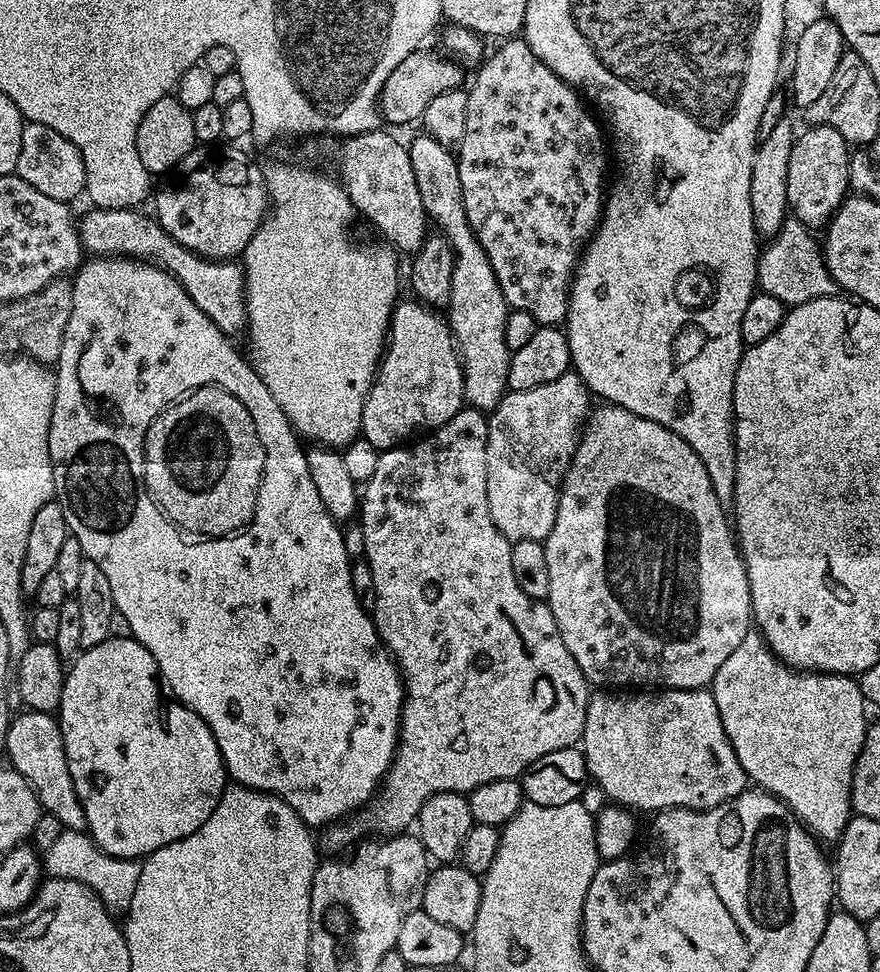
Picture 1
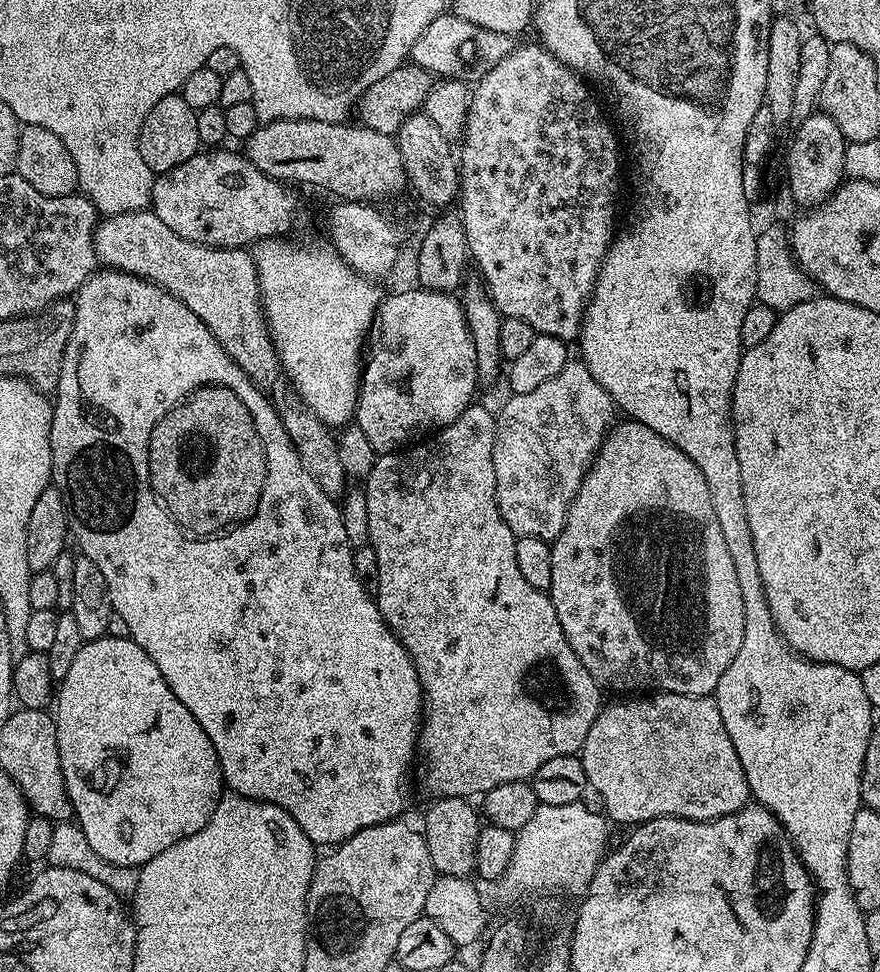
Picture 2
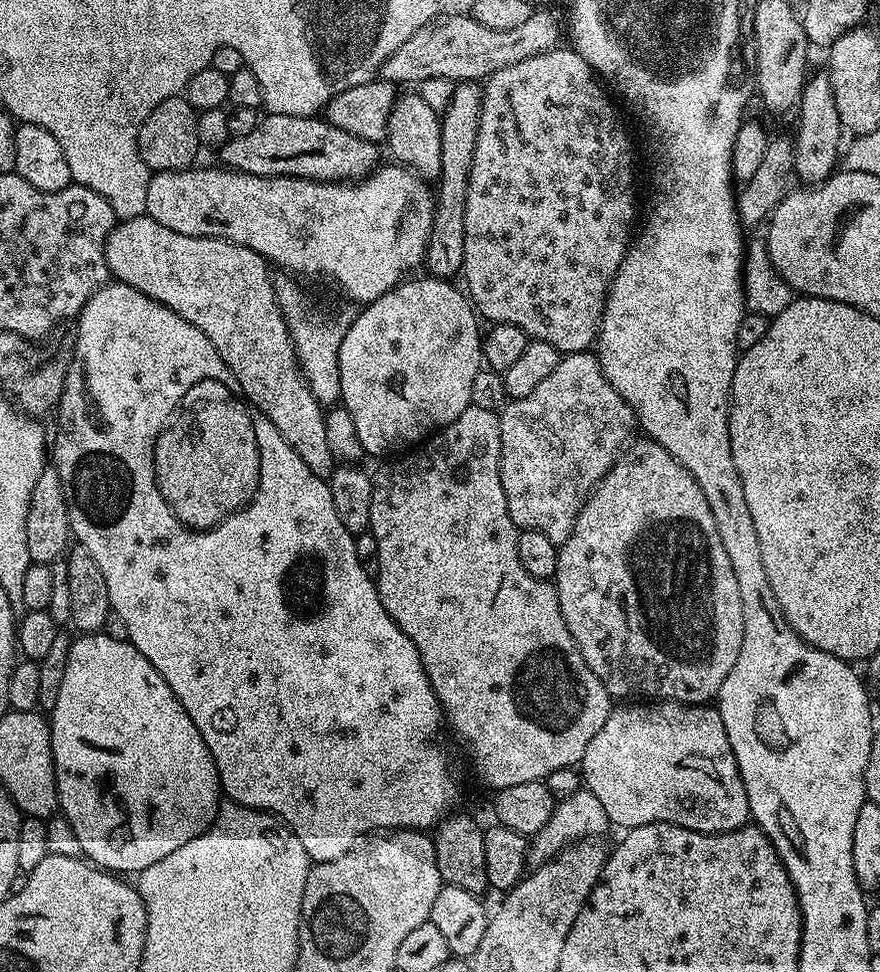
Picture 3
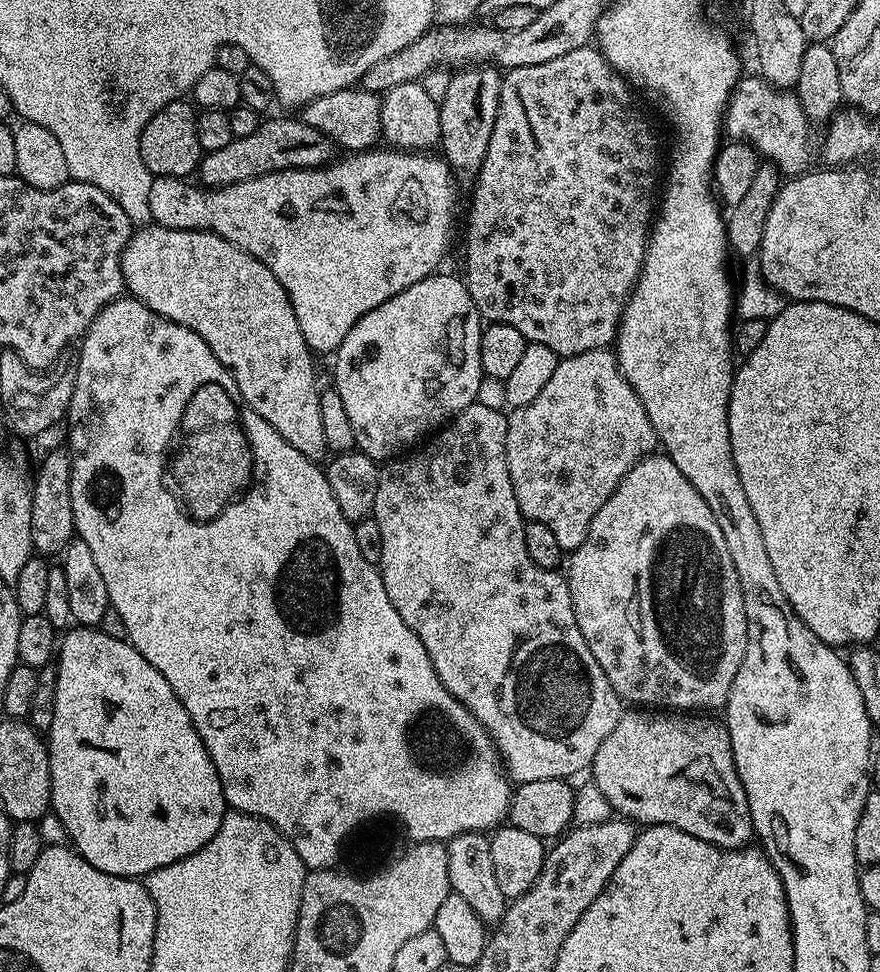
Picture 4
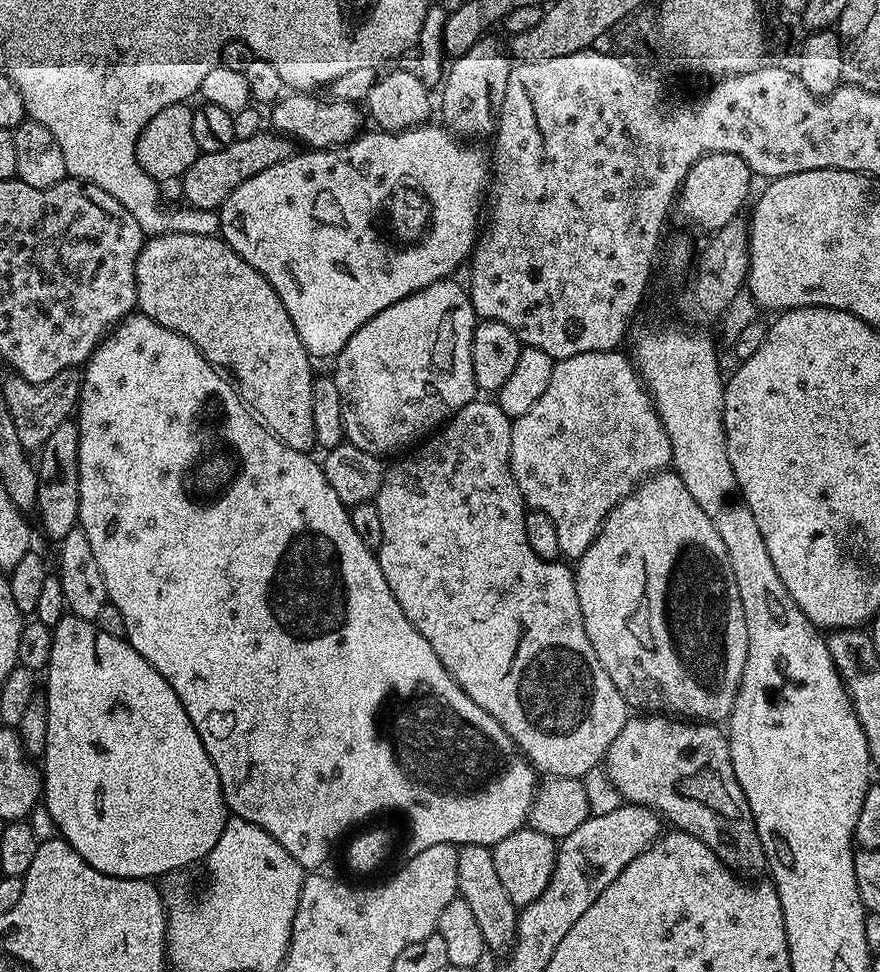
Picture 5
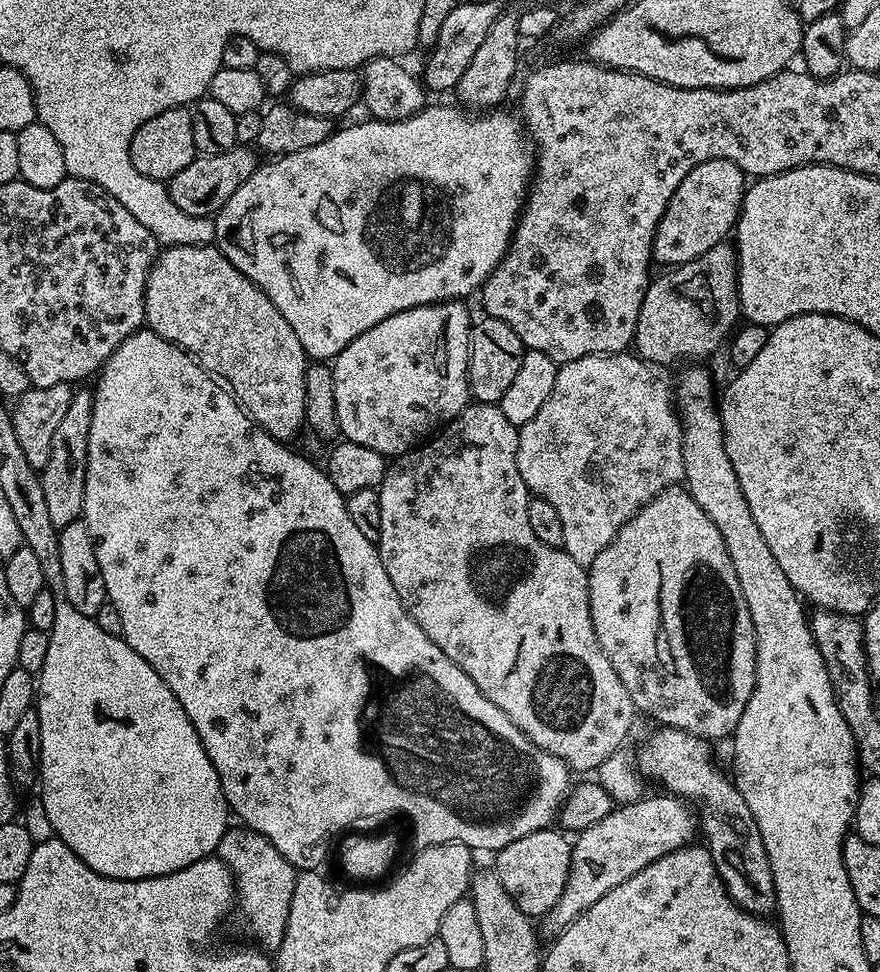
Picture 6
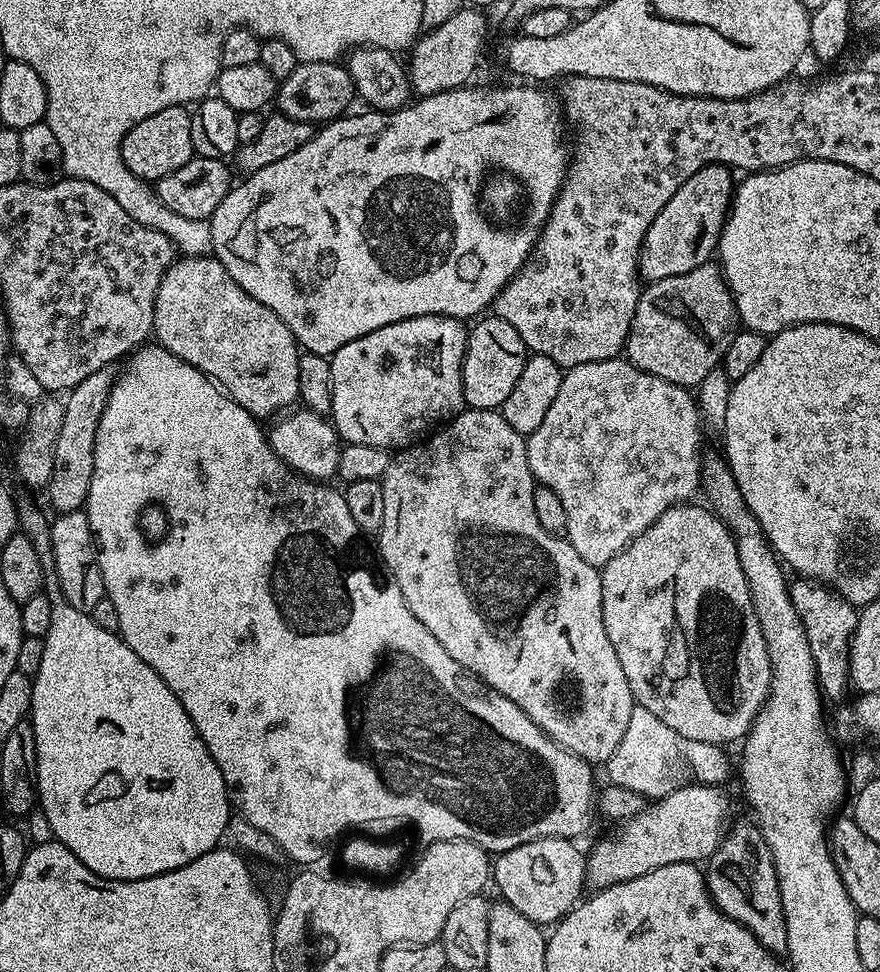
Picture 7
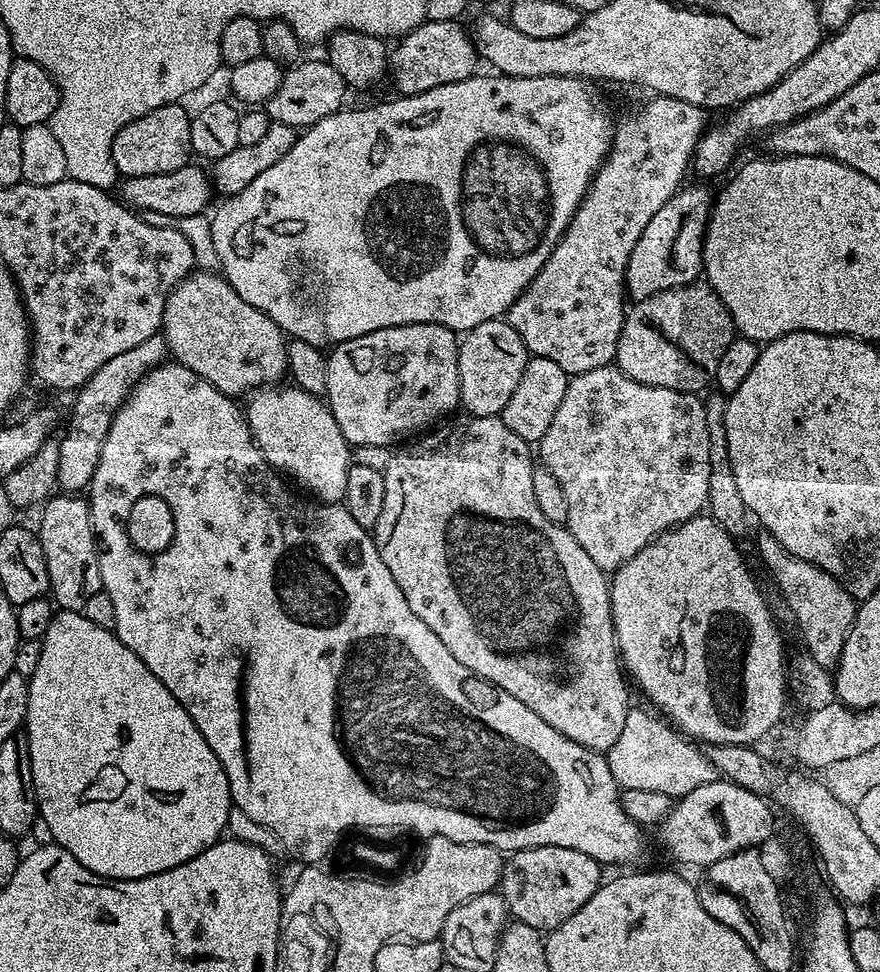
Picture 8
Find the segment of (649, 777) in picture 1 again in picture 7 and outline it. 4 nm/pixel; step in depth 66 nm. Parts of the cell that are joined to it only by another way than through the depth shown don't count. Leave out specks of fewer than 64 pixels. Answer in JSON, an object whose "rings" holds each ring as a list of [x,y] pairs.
{"rings":[[[733,823],[724,833],[718,850],[706,862],[708,892],[712,900],[728,917],[750,930],[762,942],[767,952],[784,954],[788,951],[786,918],[782,910],[776,867],[767,842],[755,823]]]}

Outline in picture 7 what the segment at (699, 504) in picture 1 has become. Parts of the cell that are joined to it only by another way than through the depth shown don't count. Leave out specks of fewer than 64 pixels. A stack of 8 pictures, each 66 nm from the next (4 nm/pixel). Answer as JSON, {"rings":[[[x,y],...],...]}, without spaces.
{"rings":[[[696,502],[676,504],[662,518],[658,518],[634,542],[617,554],[612,561],[605,564],[601,573],[602,582],[602,622],[606,622],[606,634],[610,637],[610,646],[614,646],[614,654],[618,654],[618,662],[622,662],[622,671],[626,674],[626,682],[630,682],[632,699],[639,707],[651,710],[657,718],[662,718],[670,730],[682,734],[682,738],[690,738],[694,742],[710,742],[728,746],[731,740],[743,741],[760,709],[768,701],[768,692],[772,688],[772,667],[766,638],[762,638],[762,626],[758,622],[758,614],[754,612],[754,602],[750,596],[750,586],[746,582],[746,574],[742,574],[742,562],[738,562],[736,540],[732,532],[723,524],[716,513],[707,507],[699,508]]]}

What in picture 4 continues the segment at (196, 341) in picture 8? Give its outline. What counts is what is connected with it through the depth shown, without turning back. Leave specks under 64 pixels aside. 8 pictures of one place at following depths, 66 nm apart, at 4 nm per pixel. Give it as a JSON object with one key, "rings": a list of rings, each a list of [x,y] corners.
{"rings":[[[140,226],[133,231],[130,242],[125,246],[124,252],[120,256],[120,269],[122,270],[127,295],[131,296],[133,300],[142,302],[150,310],[154,310],[154,314],[178,322],[178,326],[186,326],[186,330],[194,330],[194,334],[198,334],[198,338],[202,338],[202,342],[206,342],[206,346],[210,346],[210,350],[214,350],[214,358],[218,358],[218,362],[222,362],[225,370],[235,378],[236,392],[239,399],[244,399],[248,403],[245,405],[251,411],[262,414],[262,418],[266,418],[266,422],[270,422],[270,426],[274,426],[274,430],[278,430],[278,434],[282,434],[282,438],[286,438],[286,442],[290,442],[290,446],[294,446],[294,450],[306,454],[306,458],[317,462],[323,461],[323,456],[327,457],[329,455],[326,446],[326,433],[322,430],[322,406],[320,405],[322,388],[321,385],[316,385],[316,364],[312,361],[314,353],[308,347],[306,338],[298,326],[298,318],[294,318],[292,297],[286,294],[282,282],[278,282],[278,278],[274,278],[274,274],[270,274],[270,270],[265,264],[258,258],[251,256],[246,250],[234,246],[216,232]]]}

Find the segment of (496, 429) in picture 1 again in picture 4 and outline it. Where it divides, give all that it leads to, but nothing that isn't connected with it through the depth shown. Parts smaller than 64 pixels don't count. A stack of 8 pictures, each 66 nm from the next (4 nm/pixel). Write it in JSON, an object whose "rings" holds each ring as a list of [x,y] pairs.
{"rings":[[[608,348],[586,350],[586,354],[563,357],[560,365],[554,370],[554,375],[550,377],[550,382],[546,382],[546,386],[542,389],[542,394],[538,394],[538,398],[534,398],[534,402],[530,402],[526,406],[511,409],[507,413],[507,417],[506,462],[510,470],[510,482],[514,486],[514,498],[518,498],[518,510],[524,515],[525,521],[533,520],[534,522],[542,522],[544,526],[550,526],[554,538],[558,538],[558,546],[562,546],[565,553],[568,554],[578,546],[582,546],[594,514],[598,514],[598,510],[602,510],[606,498],[610,498],[610,494],[614,494],[614,490],[620,485],[625,474],[635,464],[639,464],[646,454],[655,453],[658,448],[656,431],[654,426],[650,426],[650,418],[646,418],[646,410],[642,406],[638,394],[630,386],[630,382],[624,380],[624,375],[617,368],[615,351]]]}

